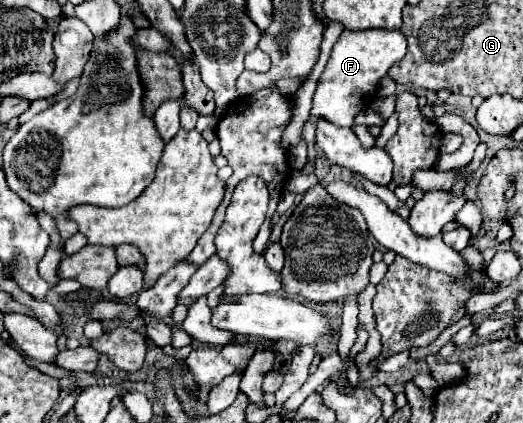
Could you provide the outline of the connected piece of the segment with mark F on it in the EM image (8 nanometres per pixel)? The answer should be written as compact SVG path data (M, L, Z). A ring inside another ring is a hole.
M344 30L336 40L326 70L318 80L318 88L314 94L314 106L310 110L310 118L304 124L302 138L306 136L308 144L308 162L316 160L315 130L318 120L328 120L334 126L350 128L358 112L362 112L368 102L376 96L378 80L388 72L388 68L400 62L406 54L406 38L400 30Z

